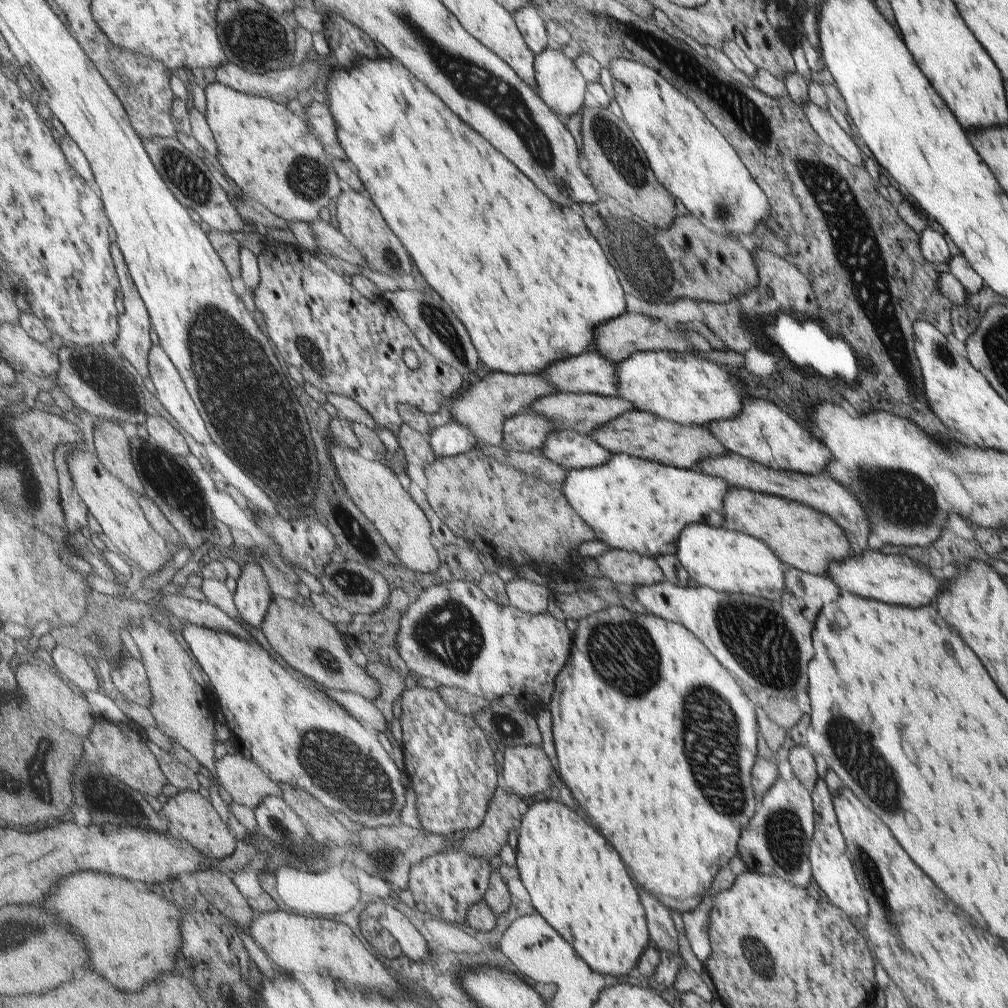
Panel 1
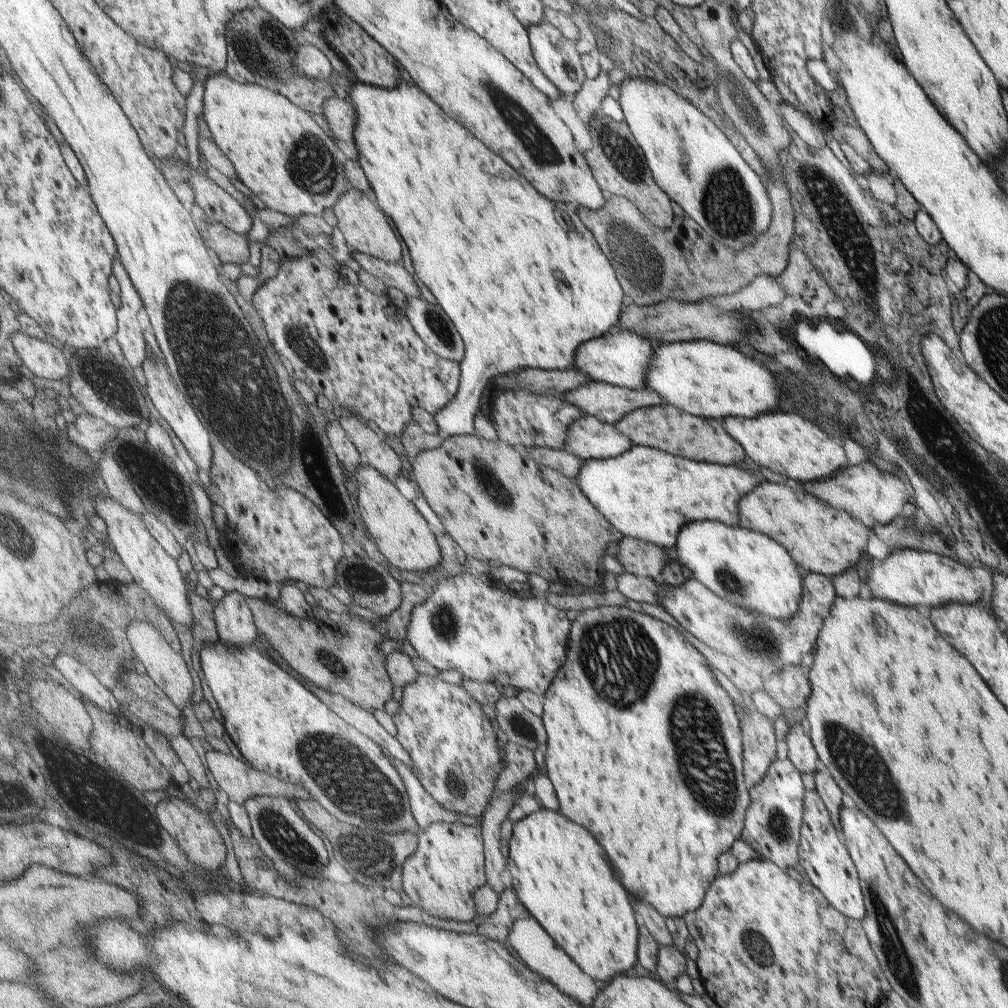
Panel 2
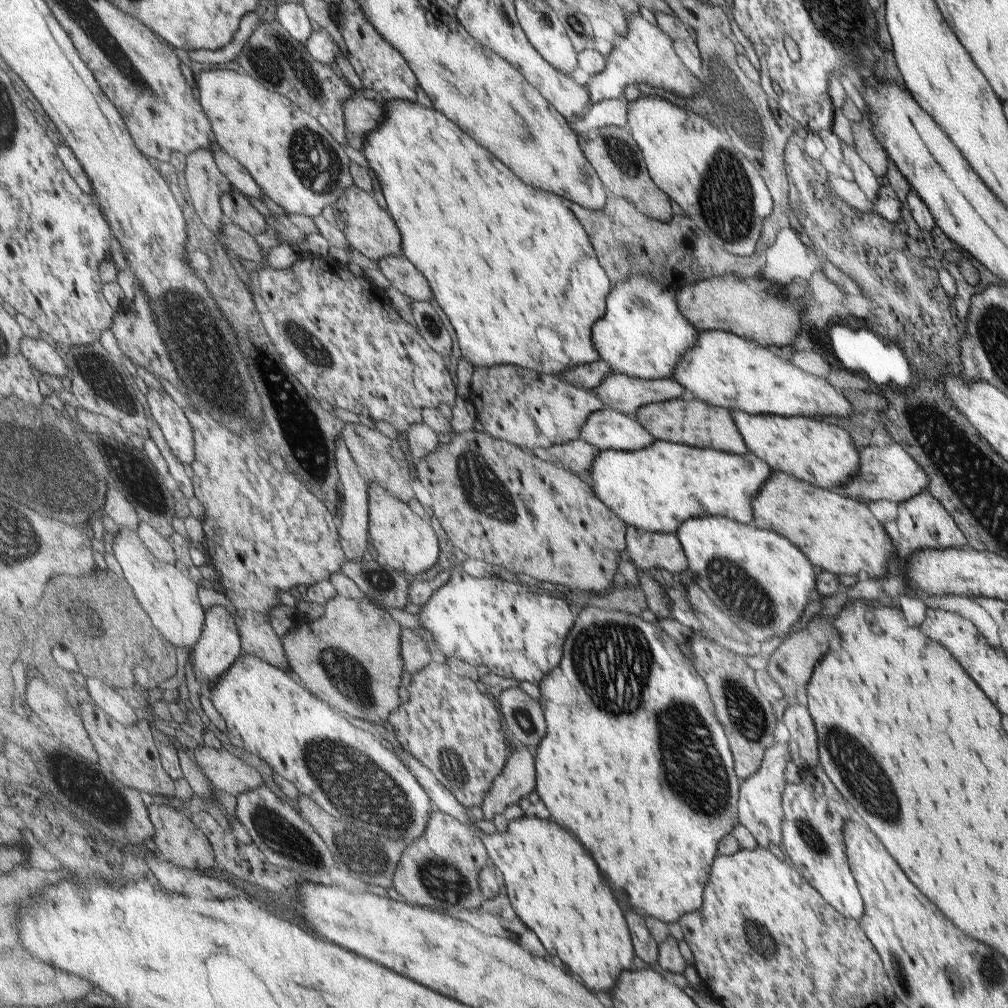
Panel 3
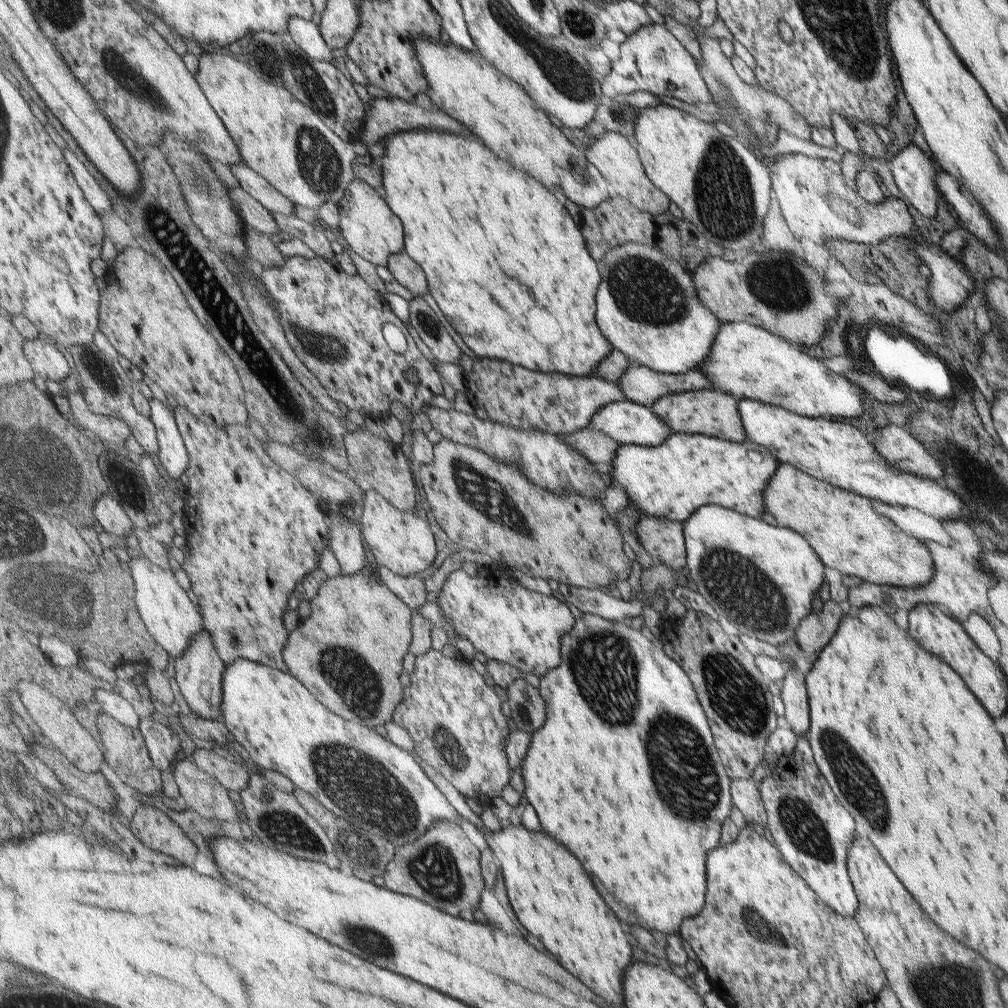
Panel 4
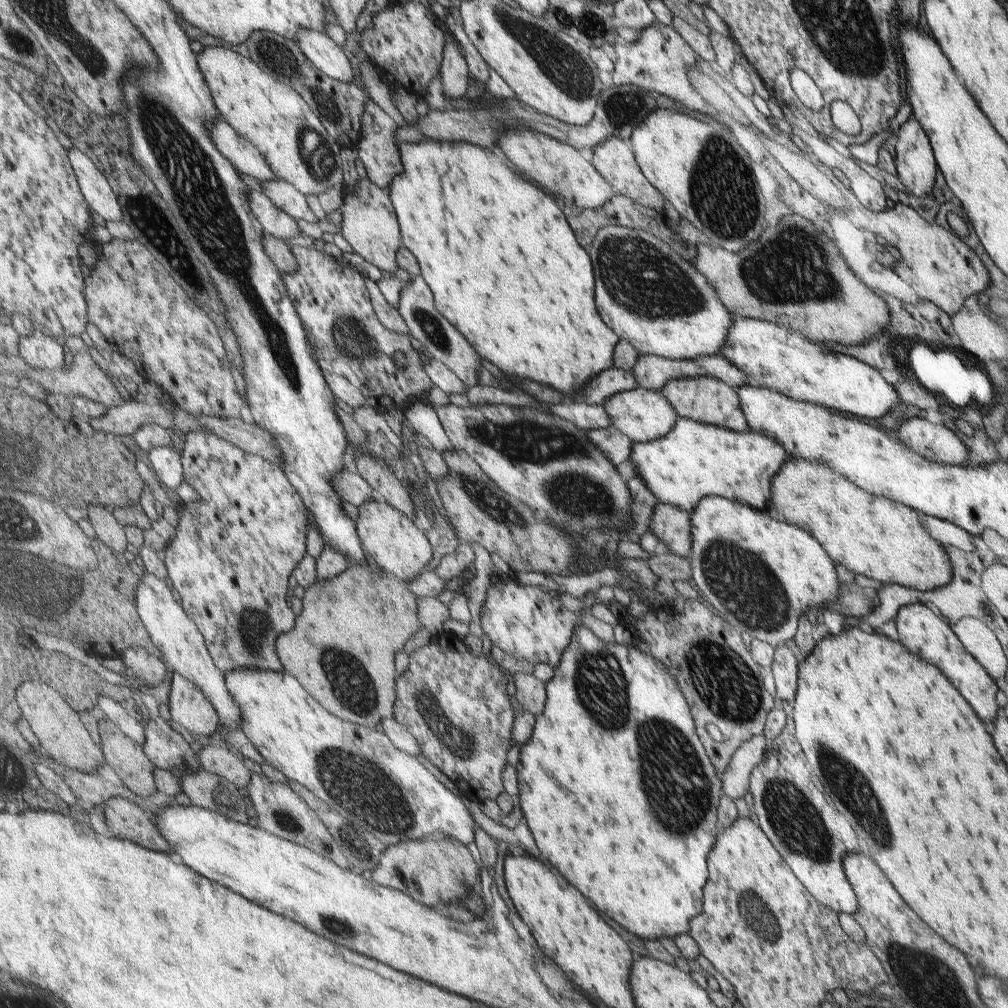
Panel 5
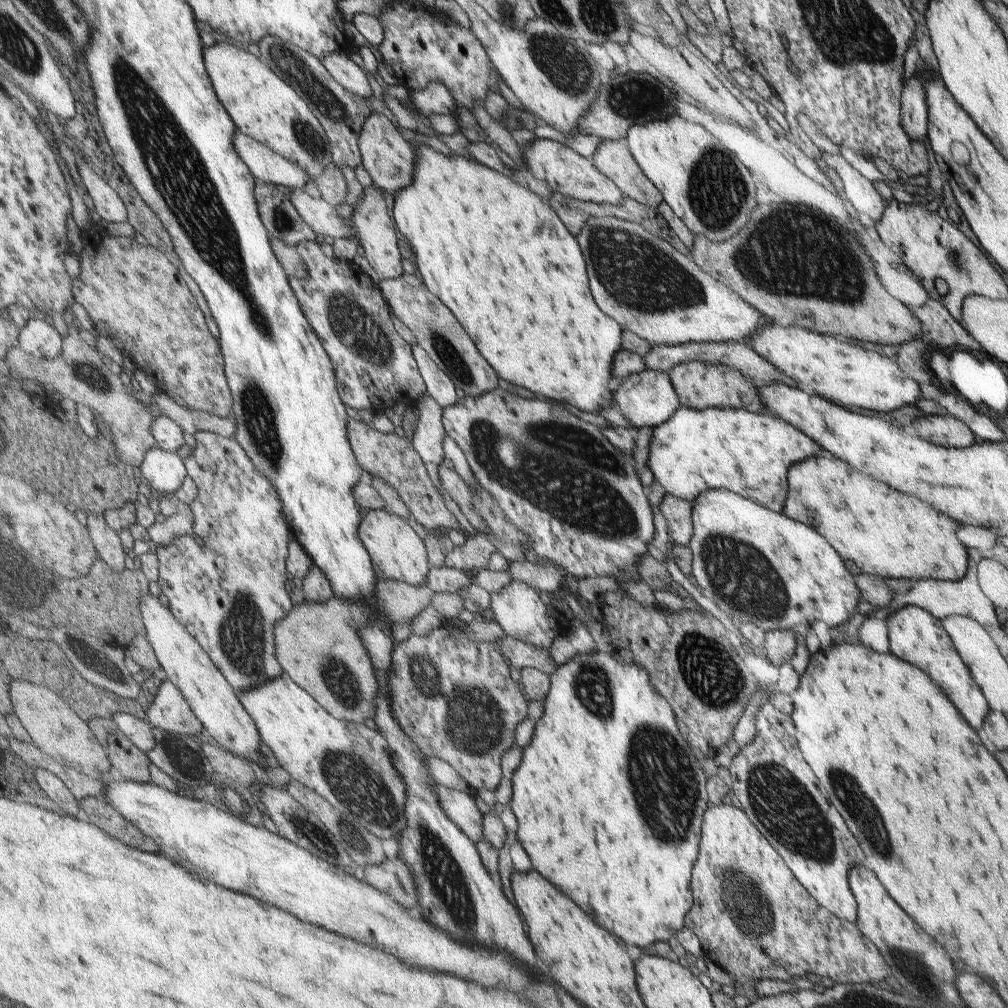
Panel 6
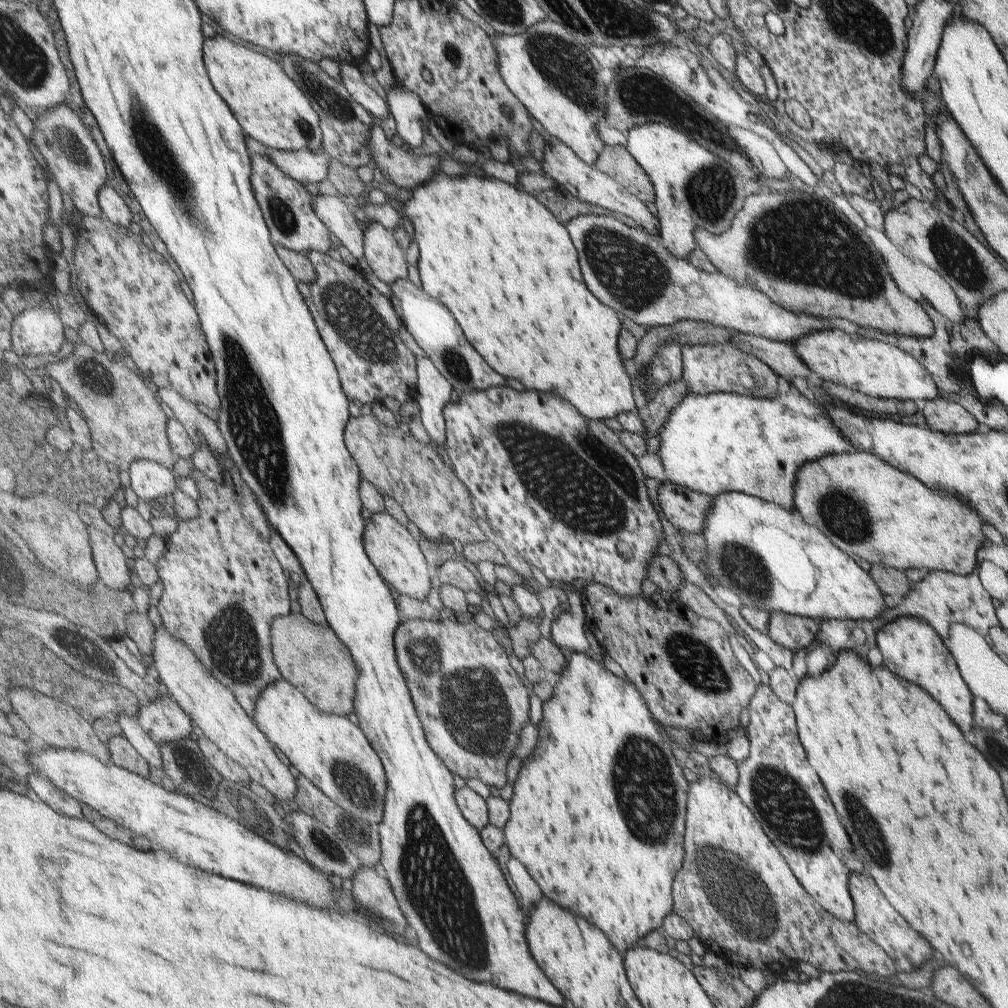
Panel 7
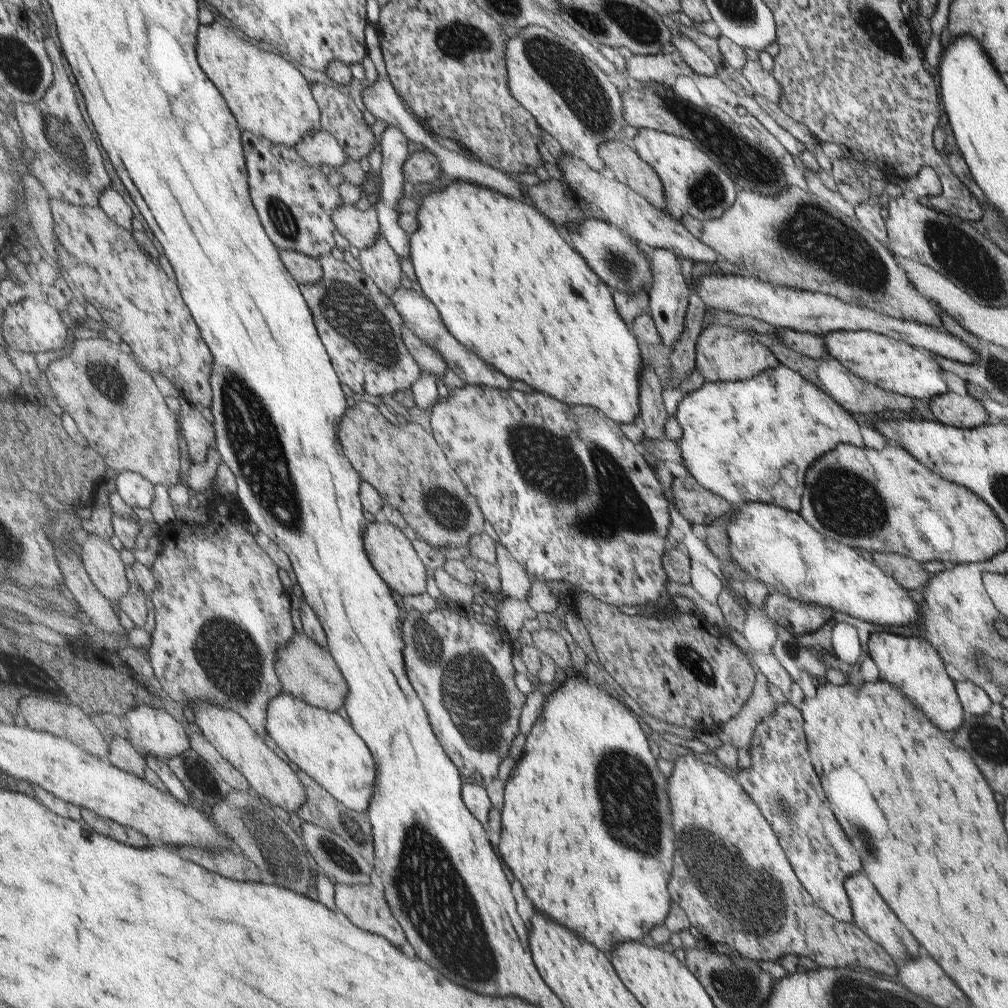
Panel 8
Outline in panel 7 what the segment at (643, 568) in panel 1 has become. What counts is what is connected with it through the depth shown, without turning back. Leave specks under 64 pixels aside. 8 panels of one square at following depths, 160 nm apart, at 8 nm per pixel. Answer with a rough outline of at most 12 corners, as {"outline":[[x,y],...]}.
{"outline":[[671,481],[657,488],[661,514],[680,533],[701,533],[710,496]]}

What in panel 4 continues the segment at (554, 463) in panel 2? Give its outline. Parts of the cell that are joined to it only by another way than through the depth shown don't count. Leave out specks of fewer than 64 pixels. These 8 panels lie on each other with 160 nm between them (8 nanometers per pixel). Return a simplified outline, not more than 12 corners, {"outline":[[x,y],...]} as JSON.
{"outline":[[592,426],[564,441],[592,464],[612,466],[621,446]]}

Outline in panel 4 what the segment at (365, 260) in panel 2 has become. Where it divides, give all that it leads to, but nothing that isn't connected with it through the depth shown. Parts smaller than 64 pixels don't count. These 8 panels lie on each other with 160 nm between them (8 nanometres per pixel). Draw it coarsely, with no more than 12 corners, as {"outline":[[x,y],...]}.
{"outline":[[405,251],[387,266],[414,297],[429,292],[423,268]]}

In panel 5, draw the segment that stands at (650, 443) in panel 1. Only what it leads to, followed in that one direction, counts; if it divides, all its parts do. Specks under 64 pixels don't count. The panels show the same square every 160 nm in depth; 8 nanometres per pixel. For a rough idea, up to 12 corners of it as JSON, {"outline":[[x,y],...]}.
{"outline":[[711,377],[675,379],[660,393],[677,417],[749,430],[739,394]]}

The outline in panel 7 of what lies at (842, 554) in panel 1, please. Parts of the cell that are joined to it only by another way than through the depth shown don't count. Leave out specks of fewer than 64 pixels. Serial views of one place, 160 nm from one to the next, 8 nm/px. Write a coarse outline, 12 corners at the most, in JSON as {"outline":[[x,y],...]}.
{"outline":[[857,449],[793,506],[870,565],[968,575],[985,522]]}

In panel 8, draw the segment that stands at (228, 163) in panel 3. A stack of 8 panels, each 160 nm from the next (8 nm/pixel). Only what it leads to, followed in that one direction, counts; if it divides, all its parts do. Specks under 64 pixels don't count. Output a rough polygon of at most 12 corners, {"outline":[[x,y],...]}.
{"outline":[[341,203],[333,213],[338,232],[359,251],[380,235],[375,207]]}

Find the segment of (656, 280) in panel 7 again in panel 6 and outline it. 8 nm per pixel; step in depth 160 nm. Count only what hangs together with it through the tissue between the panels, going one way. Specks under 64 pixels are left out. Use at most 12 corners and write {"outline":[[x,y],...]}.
{"outline":[[617,217],[577,237],[601,310],[653,345],[771,320]]}

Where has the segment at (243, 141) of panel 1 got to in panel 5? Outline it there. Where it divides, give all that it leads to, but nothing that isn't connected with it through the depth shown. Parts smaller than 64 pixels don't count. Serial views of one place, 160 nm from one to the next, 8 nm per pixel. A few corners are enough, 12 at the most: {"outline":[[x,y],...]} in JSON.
{"outline":[[229,48],[197,55],[221,118],[305,196],[347,188],[300,92]]}

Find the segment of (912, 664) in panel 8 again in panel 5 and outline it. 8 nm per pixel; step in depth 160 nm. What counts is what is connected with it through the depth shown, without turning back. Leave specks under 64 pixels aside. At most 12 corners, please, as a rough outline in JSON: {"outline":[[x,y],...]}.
{"outline":[[934,609],[895,616],[898,641],[937,664],[977,716],[1000,715],[998,685]]}

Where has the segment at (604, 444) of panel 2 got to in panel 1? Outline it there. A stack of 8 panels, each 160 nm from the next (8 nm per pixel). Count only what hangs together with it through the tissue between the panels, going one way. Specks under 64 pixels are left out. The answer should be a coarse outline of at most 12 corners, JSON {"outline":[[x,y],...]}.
{"outline":[[553,430],[541,452],[567,471],[598,467],[613,453],[591,436]]}

